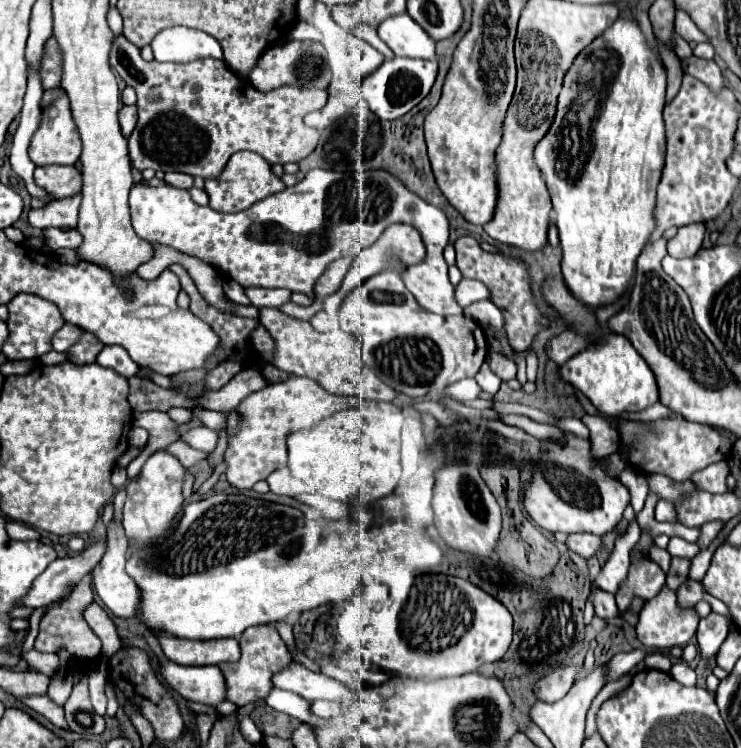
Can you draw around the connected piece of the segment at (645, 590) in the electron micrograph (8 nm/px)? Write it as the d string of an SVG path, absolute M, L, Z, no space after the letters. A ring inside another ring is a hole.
M650 559L640 561L636 565L630 565L628 581L622 585L622 589L616 593L616 603L620 613L624 613L634 597L652 599L664 585L664 571Z

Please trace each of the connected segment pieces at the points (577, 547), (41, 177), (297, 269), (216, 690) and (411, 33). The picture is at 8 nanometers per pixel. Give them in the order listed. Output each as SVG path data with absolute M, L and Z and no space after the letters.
M574 533L574 535L568 537L566 545L568 545L572 551L576 551L576 553L580 553L580 555L584 555L584 557L588 559L588 557L596 555L596 553L602 549L604 543L602 543L602 537L600 537L600 535Z
M62 165L36 167L34 181L38 187L52 193L54 199L72 197L82 187L82 175L74 167L62 167Z
M312 169L294 187L274 193L242 213L218 213L194 203L186 189L172 185L152 187L140 181L132 185L130 211L132 227L138 237L194 255L220 269L224 277L230 277L224 279L222 287L236 303L250 303L242 285L286 287L312 295L314 283L332 261L358 255L362 249L370 247L388 225L406 223L418 229L426 245L426 261L408 267L404 273L408 291L426 311L438 315L462 313L442 255L450 235L448 217L440 207L432 207L418 195L412 195L412 191L388 171L372 169L364 173L342 173Z
M168 661L160 665L160 671L166 683L188 701L196 701L210 707L216 707L226 701L224 675L216 665L184 667Z
M408 13L386 19L378 27L378 35L398 57L434 59L436 55L436 41Z

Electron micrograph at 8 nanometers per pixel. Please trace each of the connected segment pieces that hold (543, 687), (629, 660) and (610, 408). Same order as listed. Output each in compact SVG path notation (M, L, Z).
M560 667L554 673L546 675L544 679L540 679L536 683L536 697L540 701L558 701L564 697L564 691L570 691L572 683L576 677L576 669L574 667Z
M634 649L630 653L618 653L608 661L608 683L620 679L626 671L630 671L636 663L640 663L644 659L644 651Z
M608 333L600 345L590 345L586 351L574 355L560 367L560 375L576 389L580 389L600 413L612 417L622 413L636 413L658 403L658 387L652 369L644 357L638 355L632 343L616 333Z

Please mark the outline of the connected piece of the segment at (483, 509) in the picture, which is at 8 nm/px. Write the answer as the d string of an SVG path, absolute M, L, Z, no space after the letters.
M448 465L436 473L434 485L434 525L440 531L442 539L462 553L476 557L494 557L496 543L500 535L500 507L482 481L480 473L472 465Z

